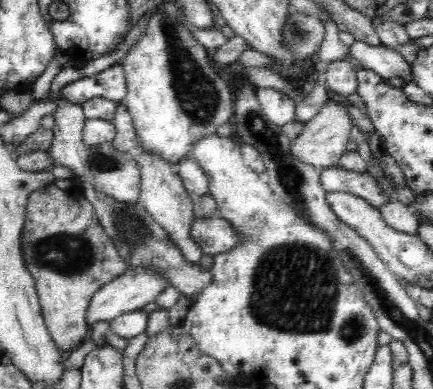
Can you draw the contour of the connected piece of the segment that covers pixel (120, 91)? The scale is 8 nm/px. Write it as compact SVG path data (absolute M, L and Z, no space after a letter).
M117 62L102 72L65 84L58 97L82 108L82 104L93 97L122 102L127 89L125 69Z

